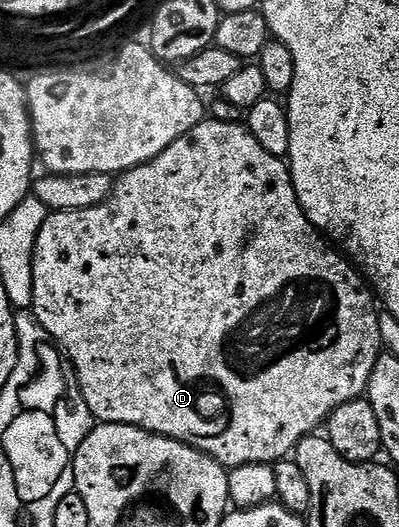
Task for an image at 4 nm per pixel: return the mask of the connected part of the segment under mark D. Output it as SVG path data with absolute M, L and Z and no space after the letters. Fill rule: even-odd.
M212 118L202 120L199 126L195 126L187 134L183 134L183 138L171 142L171 146L167 146L167 150L163 150L163 154L151 158L146 164L135 166L129 172L120 173L116 177L112 194L104 204L94 208L84 208L78 212L55 212L49 215L47 222L43 222L43 230L39 230L39 238L35 242L31 314L41 323L43 330L47 330L47 334L51 334L53 343L63 349L73 373L77 375L77 384L81 387L83 398L89 409L93 411L94 421L106 424L134 424L136 428L189 444L197 451L210 456L211 459L219 461L227 470L244 464L274 465L277 461L286 459L296 449L297 443L303 437L316 433L320 429L317 427L320 424L322 427L328 421L331 413L339 406L343 406L343 402L360 400L366 395L371 370L375 370L375 362L383 355L378 301L364 275L336 247L331 246L330 241L318 232L317 227L307 218L307 214L295 194L293 173L289 171L288 163L280 156L267 154L267 150L263 150L263 146L259 146L259 142L255 142L255 138L244 123L228 124ZM260 308L265 308L266 324L245 324Z

